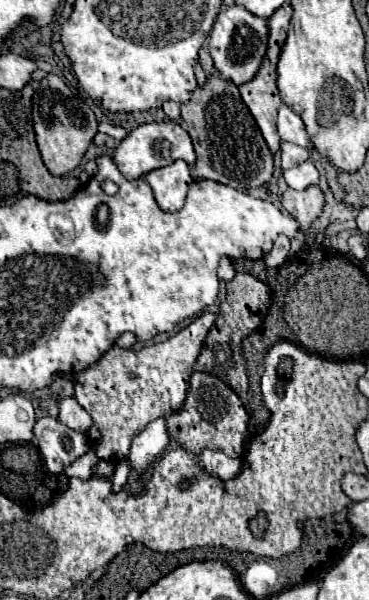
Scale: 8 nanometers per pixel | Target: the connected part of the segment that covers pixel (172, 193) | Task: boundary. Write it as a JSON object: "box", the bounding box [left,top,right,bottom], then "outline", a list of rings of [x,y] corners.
{"box":[144,161,192,213],"outline":[[[174,161],[172,165],[154,169],[152,173],[146,173],[144,179],[152,187],[156,203],[166,213],[174,213],[184,205],[186,191],[192,183],[190,167],[184,161]]]}

